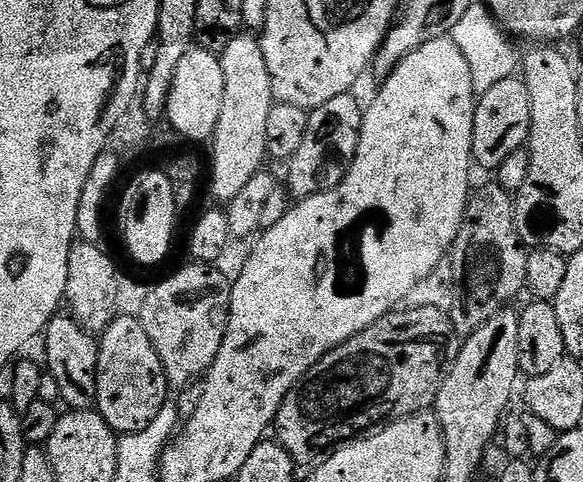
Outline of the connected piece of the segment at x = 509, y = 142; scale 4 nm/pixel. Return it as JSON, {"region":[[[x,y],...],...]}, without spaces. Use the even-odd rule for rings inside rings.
{"region":[[[504,78],[498,84],[480,93],[474,105],[472,136],[472,161],[477,162],[489,172],[496,171],[516,150],[526,145],[528,136],[528,121],[530,118],[530,100],[522,79]]]}

